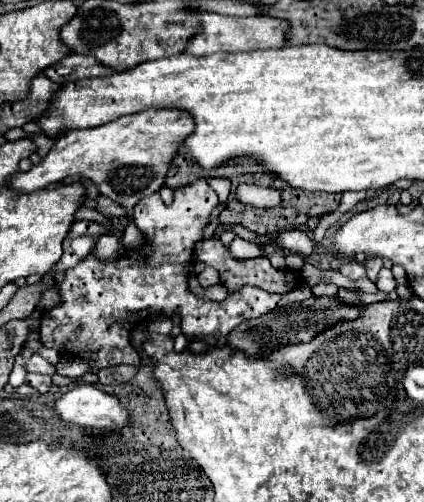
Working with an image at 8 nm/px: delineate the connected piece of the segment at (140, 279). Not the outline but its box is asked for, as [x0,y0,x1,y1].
[39,179,311,369]

